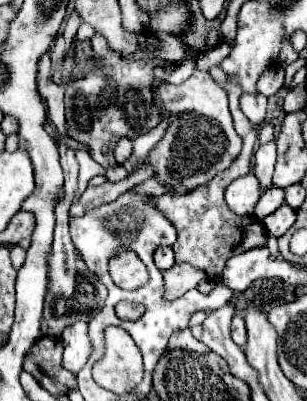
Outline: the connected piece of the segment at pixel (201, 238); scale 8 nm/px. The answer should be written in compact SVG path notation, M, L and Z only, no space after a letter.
M227 75L227 85L225 85L227 97L229 97L229 109L233 113L233 123L235 123L235 131L239 133L239 137L243 139L243 151L239 155L237 161L233 161L233 165L221 173L217 173L209 183L183 193L183 195L163 195L163 197L155 197L151 199L151 203L161 209L167 219L175 225L177 229L177 241L173 245L175 251L175 263L189 263L195 265L197 269L203 269L207 273L207 277L215 279L219 277L219 273L223 271L223 265L227 263L229 257L233 257L235 253L243 253L247 249L255 249L259 245L265 245L265 229L263 225L253 219L253 217L237 217L235 213L229 211L223 195L225 189L231 181L251 173L251 155L253 155L253 147L257 141L257 131L251 127L249 119L243 115L241 107L239 107L239 97L243 93L243 89L239 87L237 79L233 75Z

